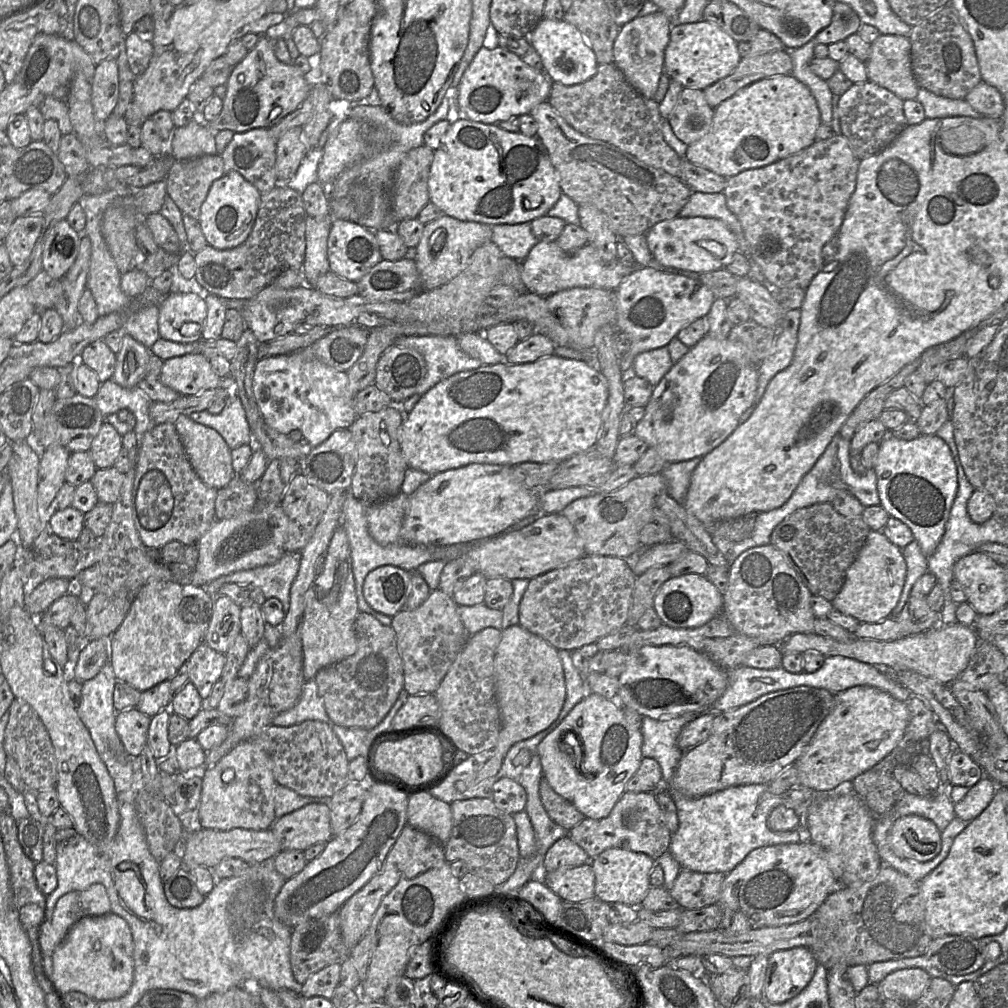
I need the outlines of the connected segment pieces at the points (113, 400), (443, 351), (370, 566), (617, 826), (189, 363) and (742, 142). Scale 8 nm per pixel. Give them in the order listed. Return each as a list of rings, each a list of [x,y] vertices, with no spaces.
[[[109,379],[103,383],[101,383],[100,388],[97,392],[97,394],[93,397],[98,408],[100,409],[101,413],[104,417],[117,413],[121,409],[128,409],[130,410],[136,418],[136,425],[134,427],[131,427],[128,425],[128,429],[122,429],[119,430],[115,428],[118,433],[123,436],[127,432],[134,430],[136,434],[136,441],[137,441],[137,462],[138,462],[138,456],[140,454],[140,449],[142,446],[142,440],[145,435],[145,433],[155,424],[153,424],[149,411],[151,404],[153,403],[151,399],[138,387],[134,388],[124,388],[120,385],[118,385],[116,382],[114,382],[112,379]]]
[[[404,336],[397,339],[394,342],[394,345],[403,348],[410,348],[416,350],[422,355],[426,365],[426,375],[420,386],[418,387],[415,394],[410,396],[408,399],[402,403],[397,403],[396,405],[401,404],[402,409],[405,412],[410,412],[416,403],[419,401],[422,395],[424,395],[429,389],[435,386],[438,382],[449,378],[450,376],[468,370],[474,370],[479,368],[483,364],[475,358],[470,357],[466,354],[458,345],[457,337],[455,336]]]
[[[350,491],[346,492],[346,498],[342,510],[342,527],[347,533],[350,545],[350,555],[352,561],[352,571],[355,580],[357,605],[359,611],[374,616],[380,623],[385,626],[391,626],[392,617],[372,609],[364,598],[363,584],[367,574],[370,571],[381,566],[391,565],[402,568],[407,572],[413,572],[416,571],[420,565],[426,562],[436,560],[450,561],[459,558],[467,553],[477,543],[461,543],[446,546],[420,546],[398,543],[388,546],[381,546],[372,538],[368,531],[366,508],[367,505],[357,500]]]
[[[625,791],[607,817],[585,817],[569,831],[569,837],[588,854],[590,860],[610,848],[644,853],[657,860],[669,851],[672,833],[666,826],[655,792]]]
[[[188,353],[165,360],[159,380],[180,395],[195,395],[223,387],[223,378],[215,373],[209,359],[201,353]]]
[[[791,74],[764,78],[742,88],[714,109],[709,132],[688,145],[684,159],[730,178],[811,146],[821,123],[817,101],[805,84]]]

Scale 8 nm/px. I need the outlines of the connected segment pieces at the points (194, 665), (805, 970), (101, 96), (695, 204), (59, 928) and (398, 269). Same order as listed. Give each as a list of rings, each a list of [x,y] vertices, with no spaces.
[[[205,641],[201,642],[188,658],[189,681],[195,685],[203,700],[209,697],[213,685],[221,679],[225,664],[225,654],[215,651]]]
[[[807,947],[775,951],[768,957],[763,998],[775,1004],[794,998],[808,985],[817,964]]]
[[[116,60],[96,65],[91,80],[91,102],[96,120],[103,123],[113,112],[119,97],[119,69]]]
[[[692,192],[678,216],[717,218],[724,221],[737,237],[738,251],[750,259],[750,245],[742,225],[736,215],[729,210],[723,192]]]
[[[95,883],[85,890],[71,891],[59,898],[53,911],[51,925],[57,935],[57,945],[65,939],[69,929],[81,918],[111,912],[106,888]]]
[[[407,258],[381,260],[357,281],[357,286],[357,295],[379,302],[405,302],[422,291],[416,262]]]

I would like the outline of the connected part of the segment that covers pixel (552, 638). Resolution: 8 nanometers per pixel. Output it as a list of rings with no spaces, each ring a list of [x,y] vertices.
[[[584,555],[529,581],[519,607],[519,625],[557,650],[578,650],[627,623],[636,576],[623,558]]]

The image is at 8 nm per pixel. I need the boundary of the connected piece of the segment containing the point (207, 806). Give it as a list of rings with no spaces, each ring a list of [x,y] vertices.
[[[255,741],[239,743],[216,764],[204,768],[200,803],[193,823],[200,828],[218,831],[232,829],[266,830],[277,820],[275,788],[277,782],[272,763],[264,749]]]

